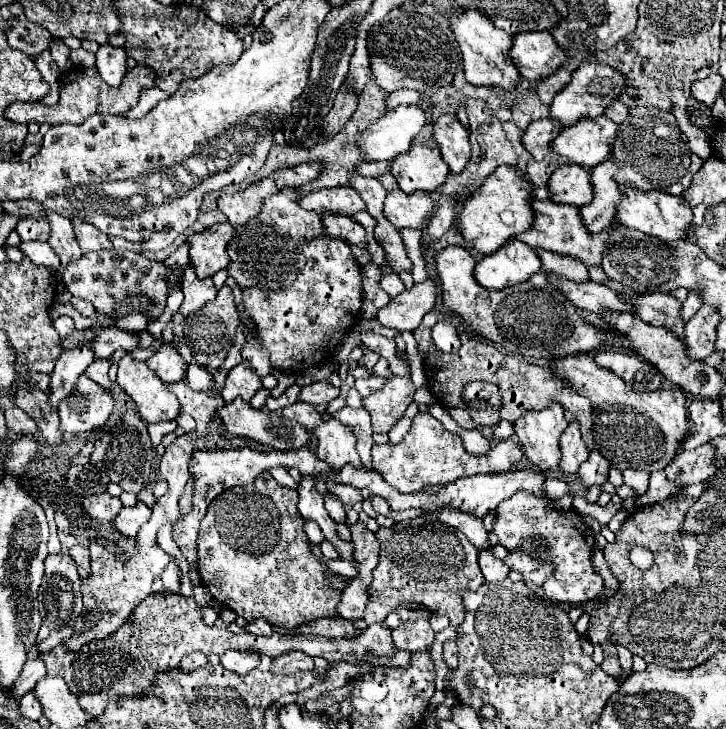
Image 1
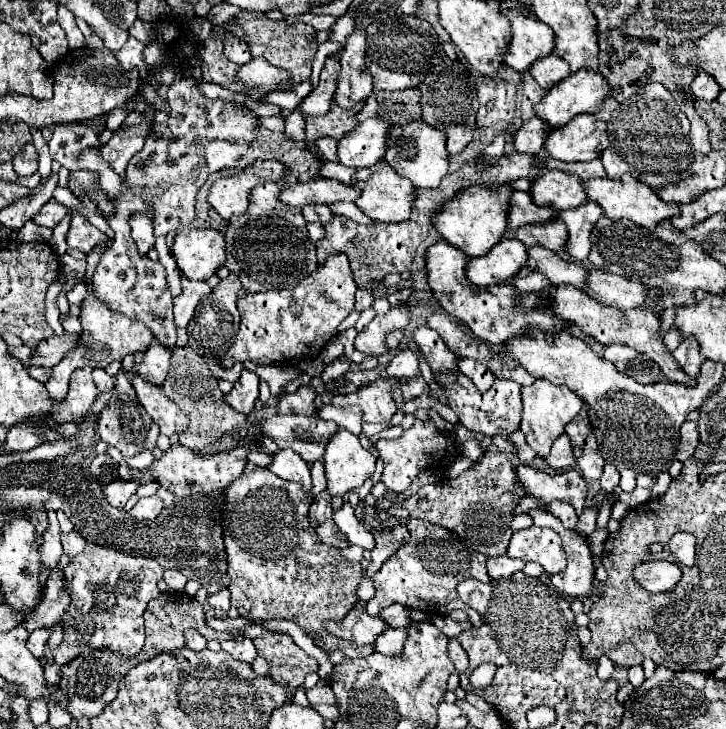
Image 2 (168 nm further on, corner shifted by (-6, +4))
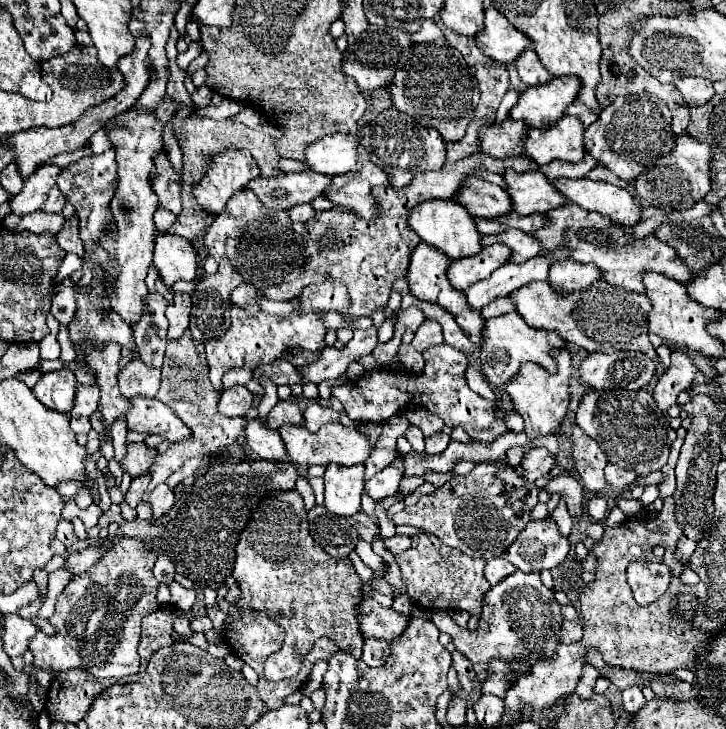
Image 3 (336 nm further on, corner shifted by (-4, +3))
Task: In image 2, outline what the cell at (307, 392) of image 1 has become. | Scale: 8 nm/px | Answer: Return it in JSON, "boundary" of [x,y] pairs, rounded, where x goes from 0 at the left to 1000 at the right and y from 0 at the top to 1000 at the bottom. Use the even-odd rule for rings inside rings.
{"boundary":[[[412,531],[406,539],[393,542],[382,553],[382,567],[412,567],[412,569],[434,569],[434,534]]]}

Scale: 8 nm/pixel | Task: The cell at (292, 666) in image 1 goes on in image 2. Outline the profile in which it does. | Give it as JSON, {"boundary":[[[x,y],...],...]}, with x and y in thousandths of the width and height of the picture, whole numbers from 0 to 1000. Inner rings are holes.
{"boundary":[[[365,866],[357,877],[348,877],[348,882],[354,896],[373,909],[368,926],[379,937],[398,942],[395,964],[404,962],[406,945],[417,940],[423,923],[437,920],[439,909],[431,901],[426,901],[417,890],[412,890],[395,868]]]}

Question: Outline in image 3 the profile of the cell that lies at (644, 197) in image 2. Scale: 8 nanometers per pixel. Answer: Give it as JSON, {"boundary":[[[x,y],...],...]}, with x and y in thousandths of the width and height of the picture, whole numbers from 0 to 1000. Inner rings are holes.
{"boundary":[[[770,244],[762,252],[773,266],[784,272],[784,277],[806,288],[825,291],[850,307],[875,310],[883,299],[883,277],[855,255],[839,250],[817,250],[811,244]]]}

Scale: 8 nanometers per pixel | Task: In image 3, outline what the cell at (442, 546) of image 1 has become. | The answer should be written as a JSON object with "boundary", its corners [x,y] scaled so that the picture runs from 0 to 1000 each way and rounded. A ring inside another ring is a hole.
{"boundary":[[[591,730],[566,735],[566,741],[569,741],[569,749],[544,763],[544,771],[552,779],[555,807],[541,807],[541,818],[561,815],[574,831],[591,840],[640,837],[649,845],[663,848],[665,815],[676,807],[676,801],[668,796],[668,787],[665,787],[668,768],[652,768],[640,763],[635,754],[610,746],[607,741],[602,741],[599,733],[591,733]]]}

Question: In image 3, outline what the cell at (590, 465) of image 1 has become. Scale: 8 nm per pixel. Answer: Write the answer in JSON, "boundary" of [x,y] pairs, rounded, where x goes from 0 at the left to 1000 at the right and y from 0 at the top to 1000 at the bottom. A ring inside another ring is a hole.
{"boundary":[[[836,636],[833,639],[833,658],[836,658],[836,667],[844,669],[847,675],[864,669],[869,661],[875,661],[877,650],[872,645],[855,645],[853,639],[847,636]]]}

